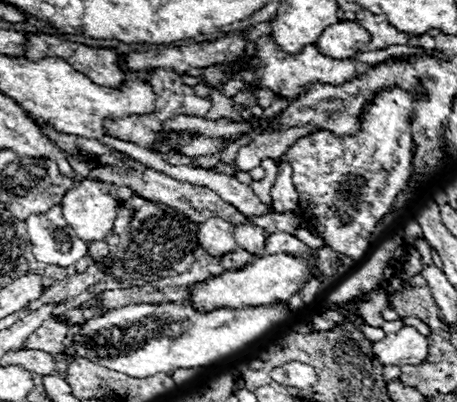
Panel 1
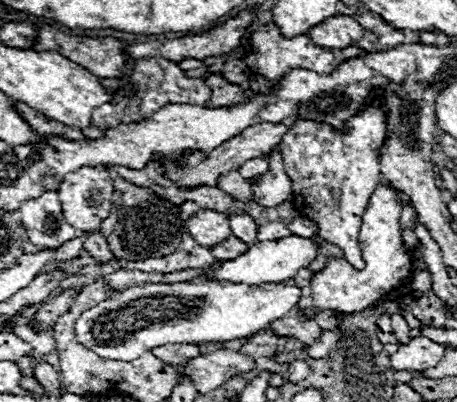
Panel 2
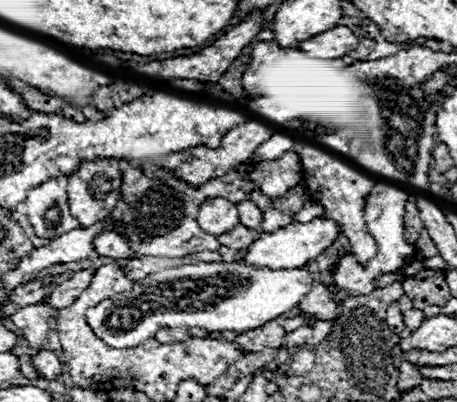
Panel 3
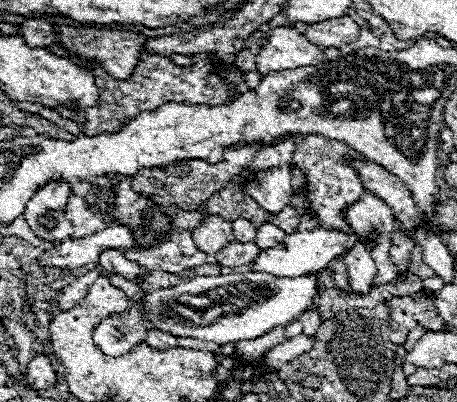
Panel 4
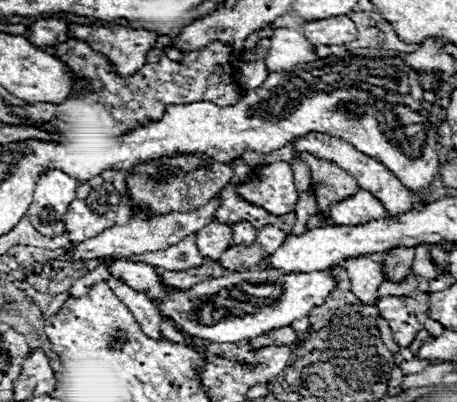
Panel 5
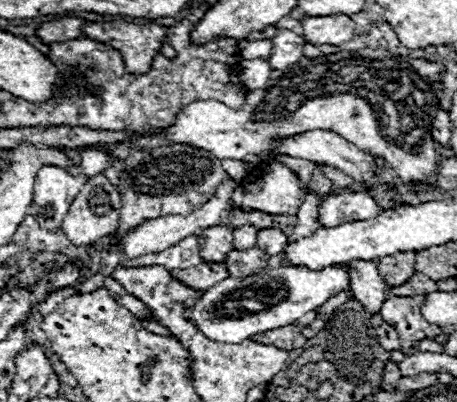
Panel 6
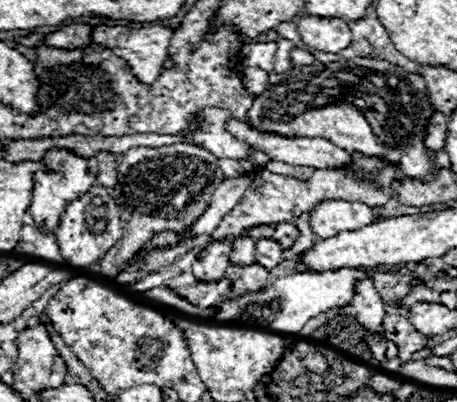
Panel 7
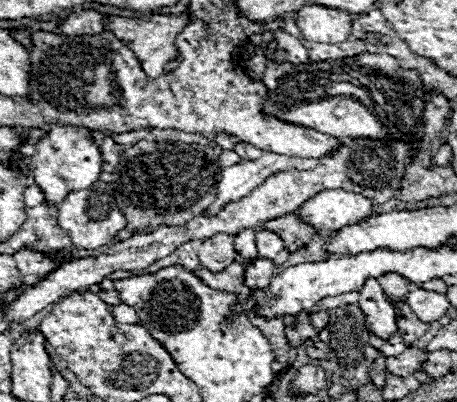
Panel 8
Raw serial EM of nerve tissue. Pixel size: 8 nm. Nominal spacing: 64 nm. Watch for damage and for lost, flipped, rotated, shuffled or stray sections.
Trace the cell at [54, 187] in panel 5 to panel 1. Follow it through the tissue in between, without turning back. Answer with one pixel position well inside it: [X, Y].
[54, 244]

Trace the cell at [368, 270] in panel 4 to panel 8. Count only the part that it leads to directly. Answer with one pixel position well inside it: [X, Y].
[372, 302]

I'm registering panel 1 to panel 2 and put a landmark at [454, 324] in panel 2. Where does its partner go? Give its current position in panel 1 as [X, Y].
[448, 315]

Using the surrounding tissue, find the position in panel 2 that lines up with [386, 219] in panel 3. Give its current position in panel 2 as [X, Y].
[378, 237]

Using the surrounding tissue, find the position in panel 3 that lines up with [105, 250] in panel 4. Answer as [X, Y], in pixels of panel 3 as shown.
[109, 240]

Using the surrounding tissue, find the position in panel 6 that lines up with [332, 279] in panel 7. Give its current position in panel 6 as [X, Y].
[335, 269]

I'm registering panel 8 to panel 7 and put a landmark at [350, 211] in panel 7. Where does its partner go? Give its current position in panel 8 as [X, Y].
[352, 203]

